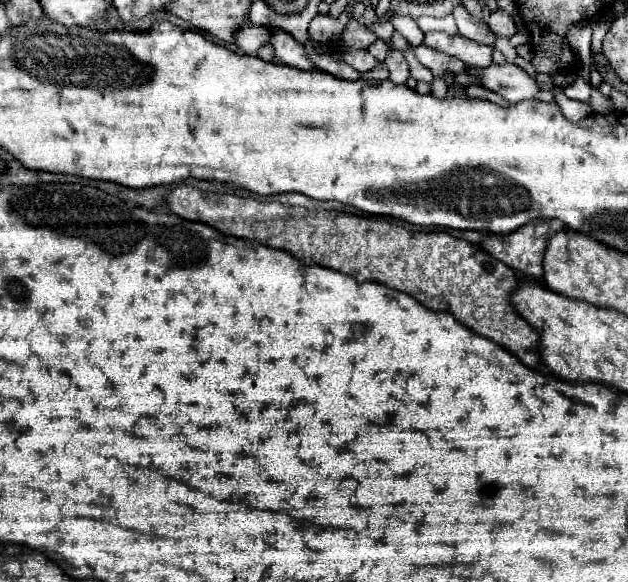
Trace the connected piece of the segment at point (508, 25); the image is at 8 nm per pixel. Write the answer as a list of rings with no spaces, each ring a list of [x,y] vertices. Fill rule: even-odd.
[[[503,10],[491,12],[491,16],[487,20],[487,26],[491,28],[491,32],[495,32],[499,36],[505,36],[505,38],[511,38],[517,32],[513,18],[509,14],[505,14]]]

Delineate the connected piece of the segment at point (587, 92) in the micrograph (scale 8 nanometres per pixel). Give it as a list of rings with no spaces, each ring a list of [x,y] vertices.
[[[577,76],[577,80],[569,86],[565,86],[565,96],[571,98],[571,100],[579,100],[579,102],[589,102],[591,98],[591,90],[593,86],[589,82],[585,82],[581,76]]]

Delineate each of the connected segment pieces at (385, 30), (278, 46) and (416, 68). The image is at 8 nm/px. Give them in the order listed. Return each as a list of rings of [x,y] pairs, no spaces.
[[[389,21],[376,22],[369,26],[379,38],[383,38],[385,41],[390,40],[393,32],[395,31],[394,27]]]
[[[277,30],[273,34],[271,44],[275,48],[275,58],[279,64],[287,64],[287,66],[293,66],[299,70],[313,70],[315,68],[303,50],[303,44],[297,42],[293,36],[289,36],[287,32]]]
[[[407,52],[407,54],[405,54],[405,58],[407,58],[407,62],[409,62],[409,68],[411,68],[411,76],[413,76],[415,80],[423,80],[423,82],[431,82],[431,72],[429,72],[429,70],[427,70],[425,66],[417,64],[415,56],[411,56],[411,52]]]

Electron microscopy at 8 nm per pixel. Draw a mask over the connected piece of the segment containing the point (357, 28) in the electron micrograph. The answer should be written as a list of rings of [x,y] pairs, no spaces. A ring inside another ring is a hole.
[[[349,22],[347,26],[351,26],[351,28],[343,30],[343,42],[345,42],[347,46],[351,46],[351,48],[365,50],[369,44],[373,44],[373,42],[377,40],[377,36],[375,36],[371,30],[367,30],[365,26],[361,26],[361,24]]]

